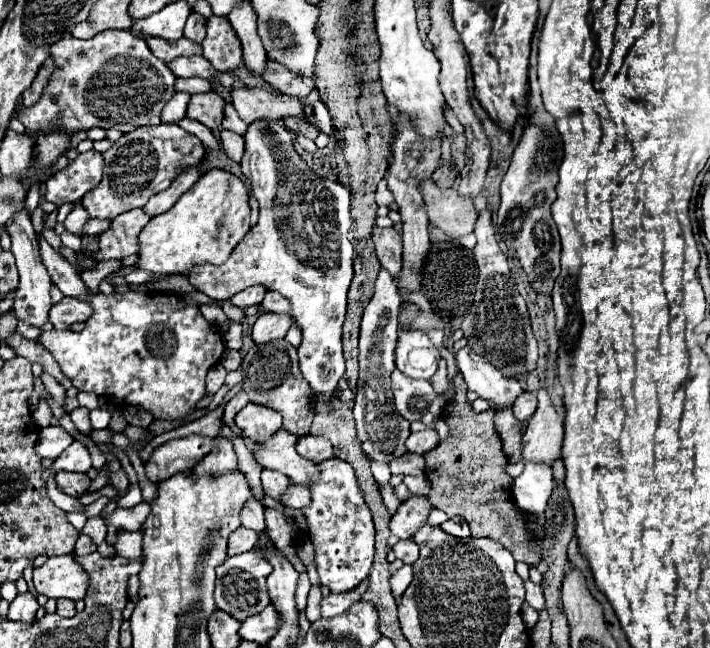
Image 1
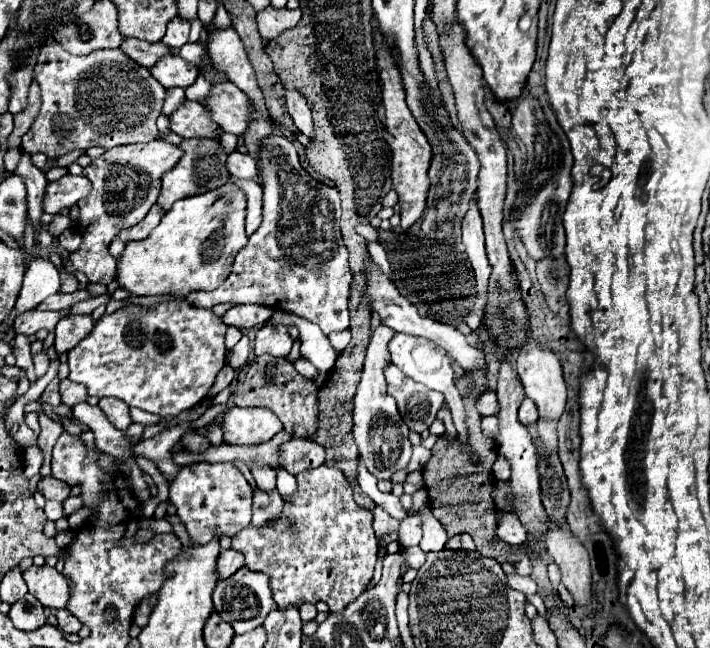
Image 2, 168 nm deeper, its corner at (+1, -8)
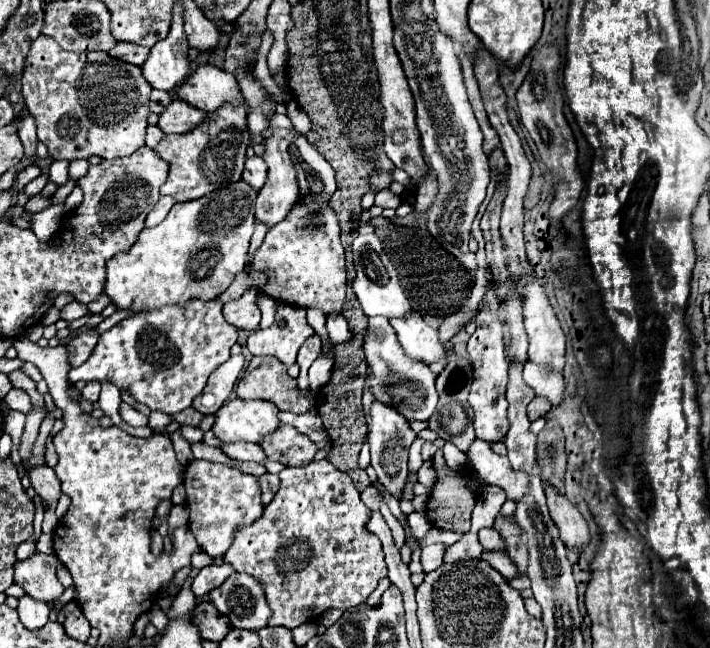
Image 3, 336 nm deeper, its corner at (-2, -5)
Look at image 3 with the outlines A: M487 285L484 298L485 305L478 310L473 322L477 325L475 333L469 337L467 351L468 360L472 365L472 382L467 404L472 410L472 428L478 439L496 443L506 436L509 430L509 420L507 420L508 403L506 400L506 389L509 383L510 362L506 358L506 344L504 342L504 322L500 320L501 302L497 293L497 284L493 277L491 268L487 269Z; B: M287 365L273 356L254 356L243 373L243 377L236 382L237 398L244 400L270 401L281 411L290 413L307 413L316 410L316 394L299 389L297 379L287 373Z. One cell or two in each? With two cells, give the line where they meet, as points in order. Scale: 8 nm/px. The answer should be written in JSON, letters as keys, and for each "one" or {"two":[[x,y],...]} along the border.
{"A":"one","B":"one"}

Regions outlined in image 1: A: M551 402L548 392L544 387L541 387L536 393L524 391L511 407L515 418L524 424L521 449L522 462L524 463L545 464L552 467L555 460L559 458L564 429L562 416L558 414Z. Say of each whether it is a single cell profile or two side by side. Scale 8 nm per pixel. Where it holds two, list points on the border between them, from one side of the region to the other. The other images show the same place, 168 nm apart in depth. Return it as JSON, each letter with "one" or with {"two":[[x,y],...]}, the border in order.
{"A":{"two":[[536,393],[536,409],[525,424]]}}

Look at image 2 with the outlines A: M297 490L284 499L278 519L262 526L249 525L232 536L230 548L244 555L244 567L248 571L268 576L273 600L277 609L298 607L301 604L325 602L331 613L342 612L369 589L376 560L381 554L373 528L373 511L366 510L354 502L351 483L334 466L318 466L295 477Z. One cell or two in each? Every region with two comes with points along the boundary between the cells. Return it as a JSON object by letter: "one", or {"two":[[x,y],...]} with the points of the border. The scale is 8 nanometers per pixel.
{"A":"one"}

